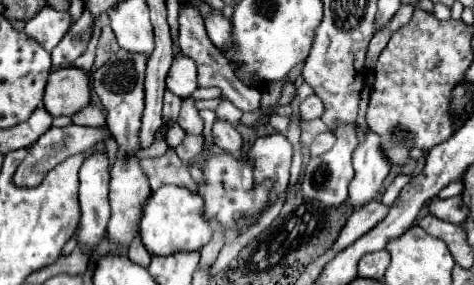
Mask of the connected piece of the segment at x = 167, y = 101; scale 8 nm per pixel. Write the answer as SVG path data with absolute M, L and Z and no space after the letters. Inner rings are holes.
M165 92L165 98L163 98L163 124L161 124L161 128L157 130L155 140L163 140L163 138L165 138L167 128L169 128L171 124L175 124L175 122L177 122L179 108L181 108L181 98L177 98L175 94Z

